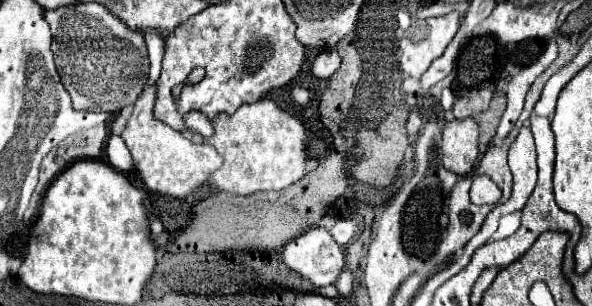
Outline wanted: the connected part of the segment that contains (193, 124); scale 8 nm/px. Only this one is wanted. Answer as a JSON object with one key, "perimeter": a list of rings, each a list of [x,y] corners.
{"perimeter":[[[188,111],[188,115],[184,117],[184,123],[192,133],[200,133],[202,137],[212,135],[212,125],[206,115],[200,115],[200,111]]]}

